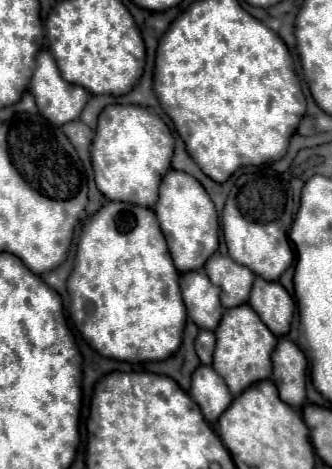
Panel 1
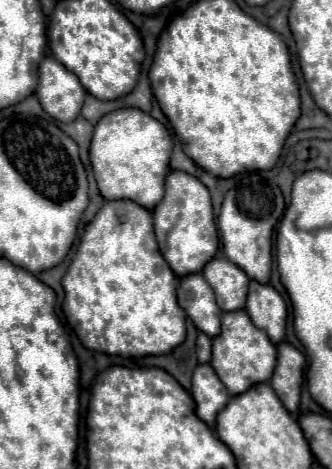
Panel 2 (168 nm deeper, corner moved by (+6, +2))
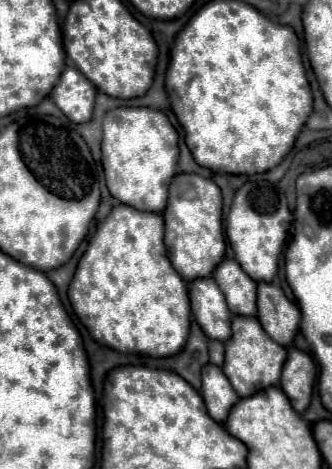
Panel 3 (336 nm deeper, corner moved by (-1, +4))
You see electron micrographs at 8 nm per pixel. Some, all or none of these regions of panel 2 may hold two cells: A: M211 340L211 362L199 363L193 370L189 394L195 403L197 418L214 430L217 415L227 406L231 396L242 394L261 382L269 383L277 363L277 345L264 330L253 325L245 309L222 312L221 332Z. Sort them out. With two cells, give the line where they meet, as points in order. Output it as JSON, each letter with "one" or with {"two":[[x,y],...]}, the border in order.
{"A":{"two":[[209,363],[215,376],[231,395]]}}

